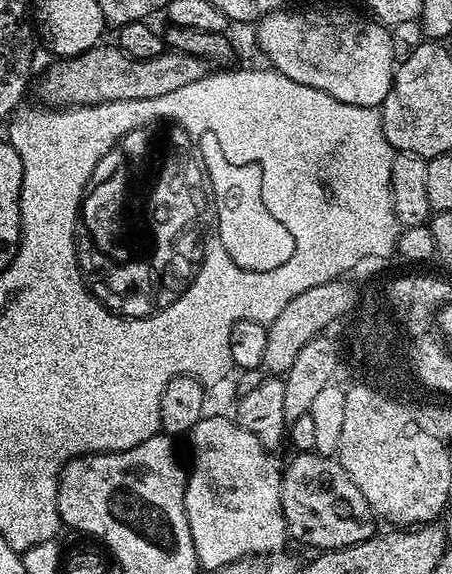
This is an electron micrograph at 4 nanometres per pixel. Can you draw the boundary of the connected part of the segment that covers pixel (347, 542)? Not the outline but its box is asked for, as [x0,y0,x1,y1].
[281,452,378,552]

